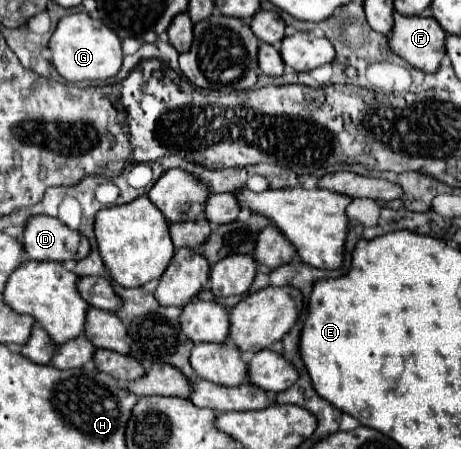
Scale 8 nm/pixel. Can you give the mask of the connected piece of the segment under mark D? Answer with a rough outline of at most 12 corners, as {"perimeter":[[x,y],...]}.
{"perimeter":[[45,214],[27,220],[21,244],[31,260],[67,262],[89,240]]}

